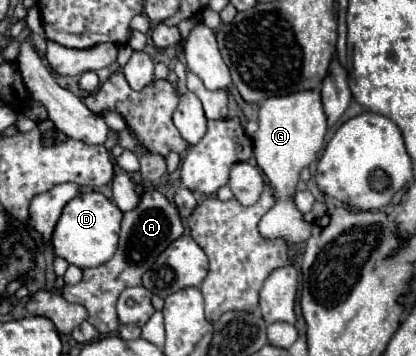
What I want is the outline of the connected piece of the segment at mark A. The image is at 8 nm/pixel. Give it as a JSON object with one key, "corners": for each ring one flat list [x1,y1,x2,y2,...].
{"corners":[[145,191,141,195,139,205,133,211,127,211,123,215,121,223,121,235,119,235,119,247,115,255,91,269,83,269,83,279,77,285,65,285,63,297,71,303,79,303,89,311,89,323,101,331,103,335,109,335,109,331,115,331,123,339,137,339,141,335,141,329,137,325,119,325,117,313,115,313,115,303,117,297,125,287,141,285,143,273,153,265,153,261,159,257,161,251,165,251,175,239,183,235,185,227,179,217,179,209,167,201,167,197,159,191]]}

